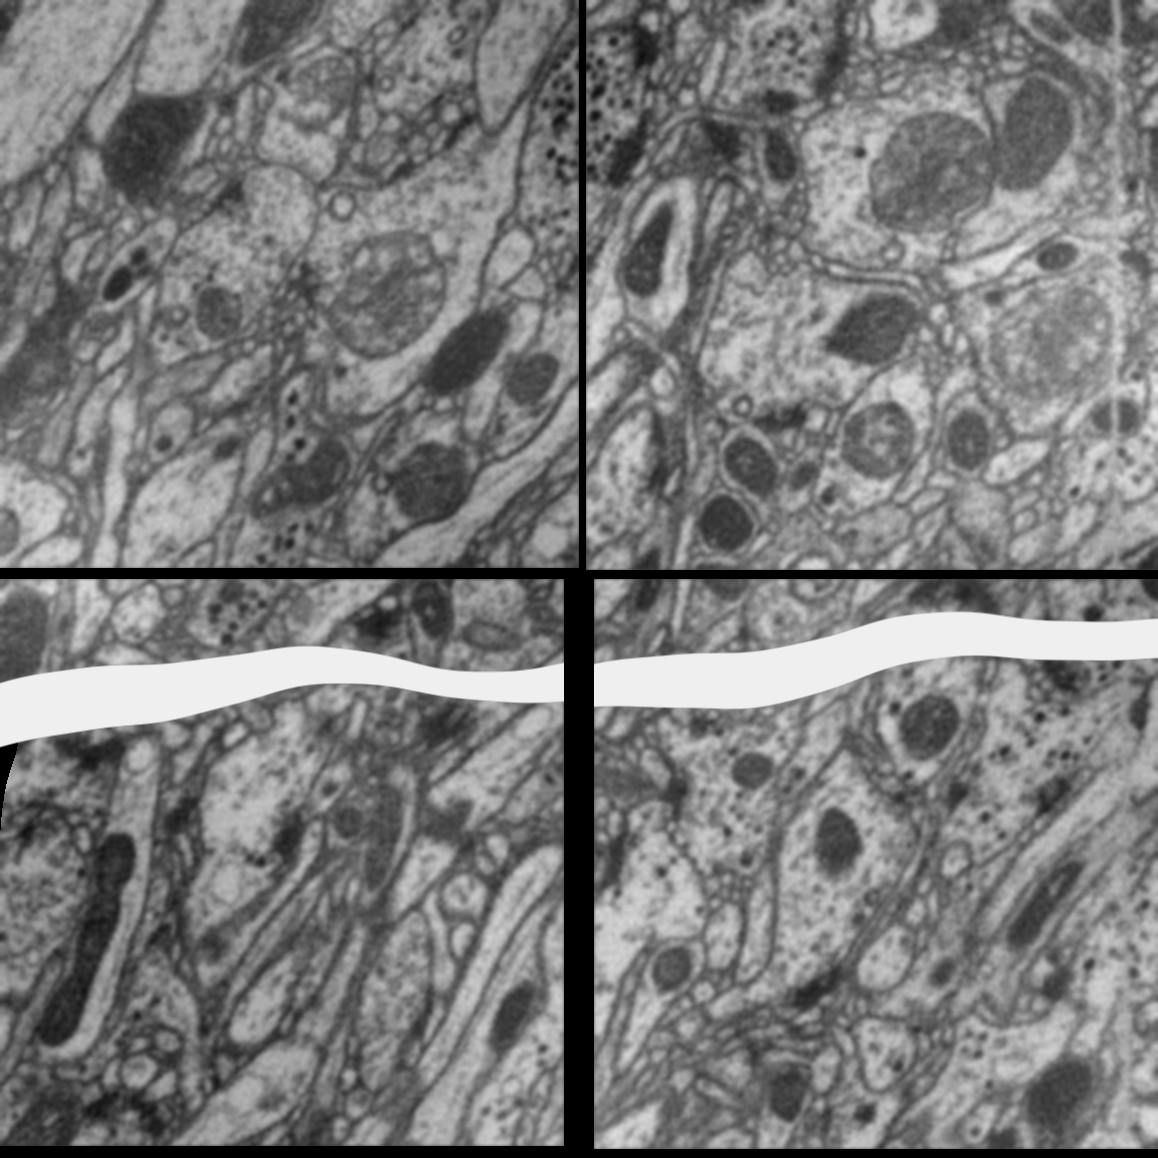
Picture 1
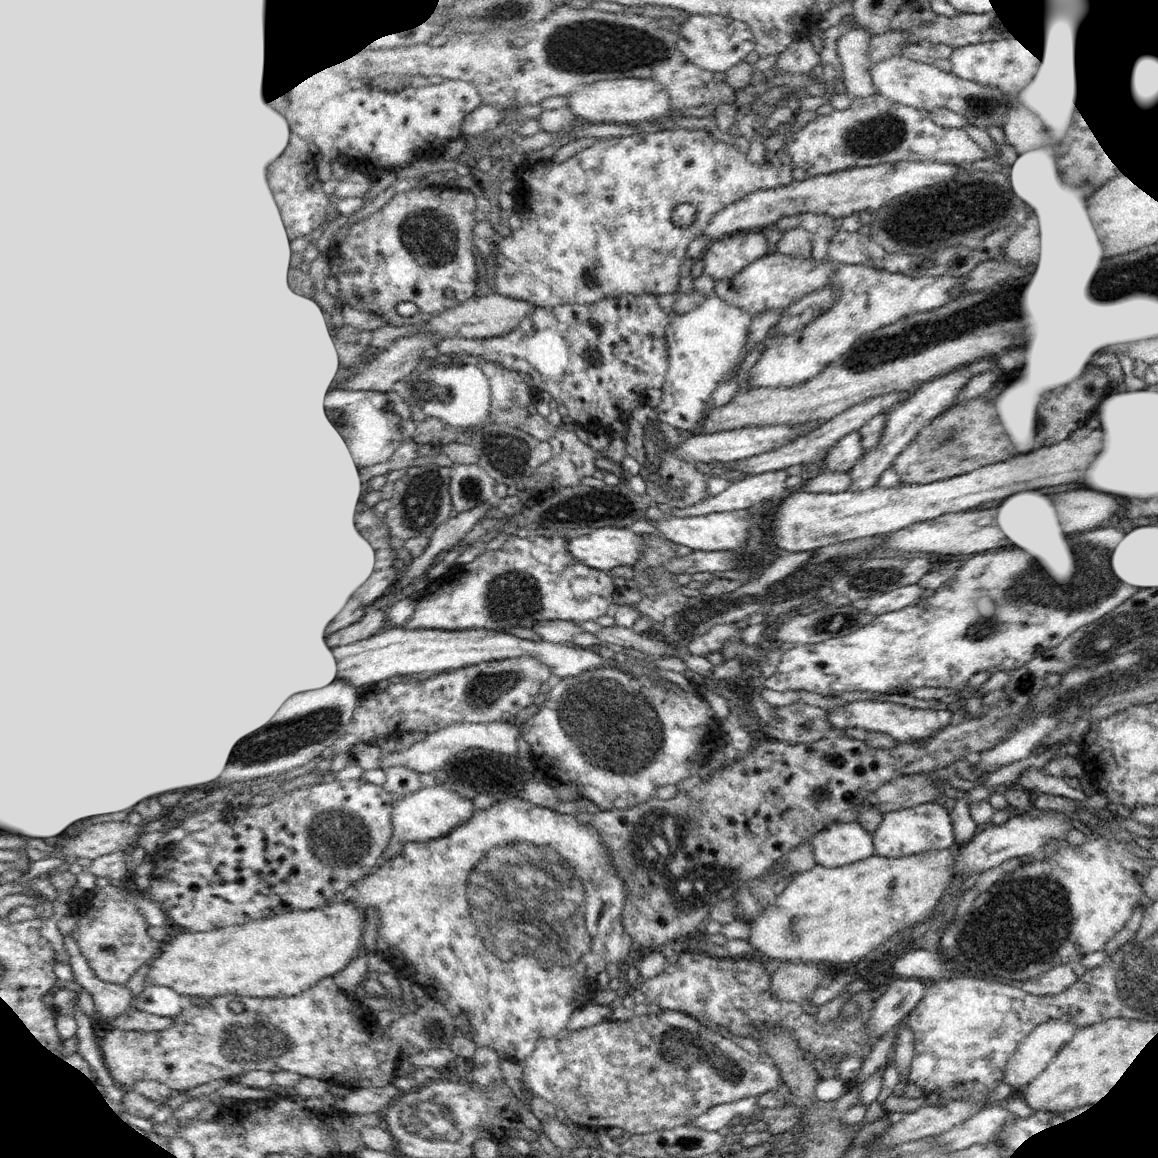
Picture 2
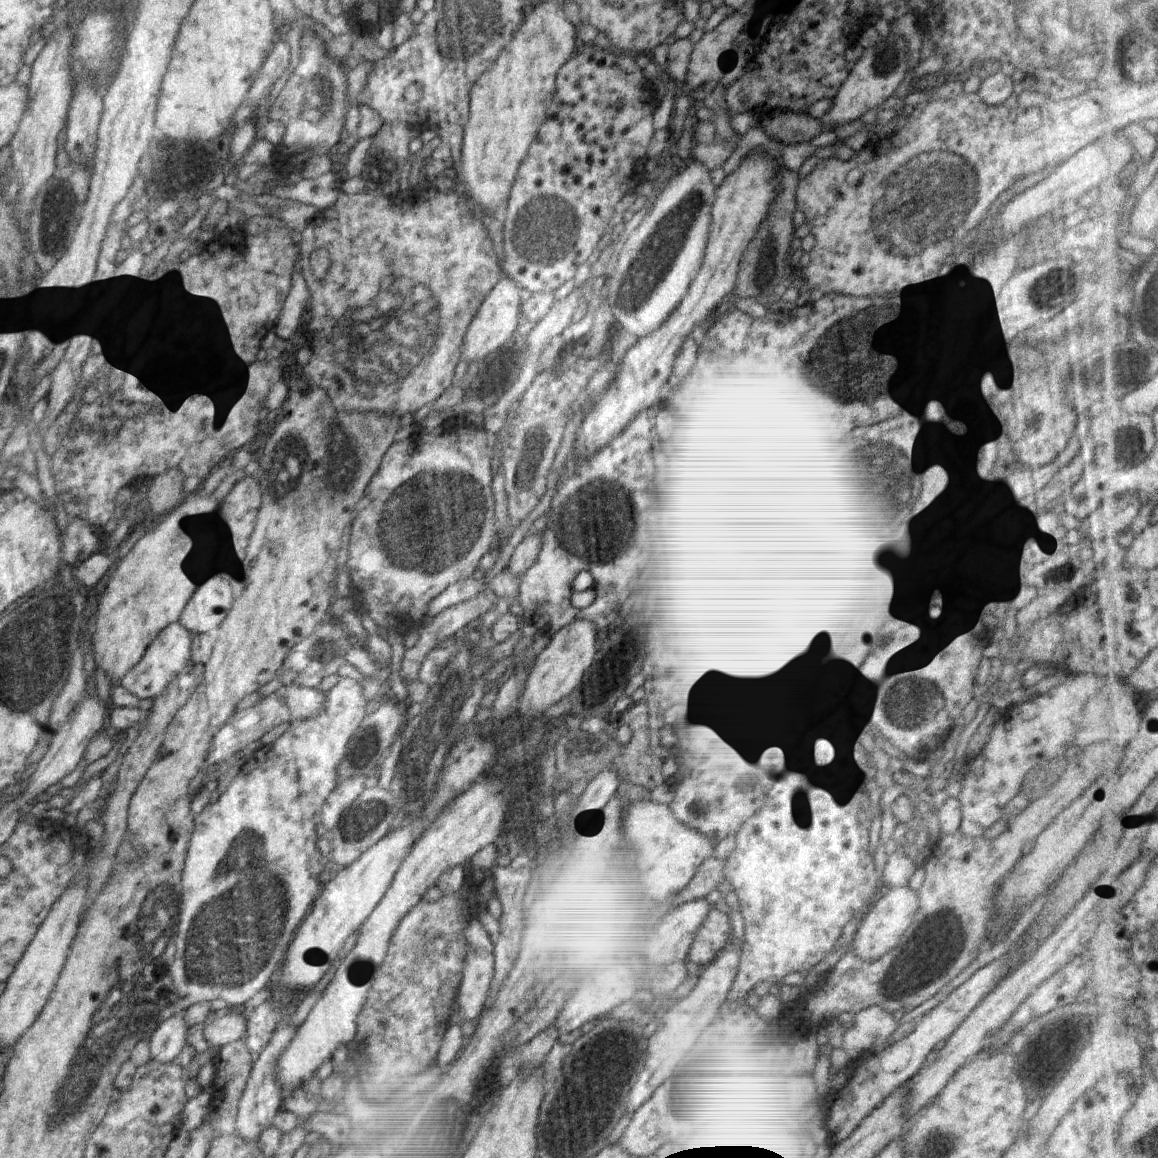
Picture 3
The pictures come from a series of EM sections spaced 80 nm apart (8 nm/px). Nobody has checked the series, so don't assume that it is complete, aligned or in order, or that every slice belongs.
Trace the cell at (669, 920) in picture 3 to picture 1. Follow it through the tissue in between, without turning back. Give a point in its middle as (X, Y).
(669, 973)

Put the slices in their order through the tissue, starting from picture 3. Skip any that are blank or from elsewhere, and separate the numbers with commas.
3, 2, 1

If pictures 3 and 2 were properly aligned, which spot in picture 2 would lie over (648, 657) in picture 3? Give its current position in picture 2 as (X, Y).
(572, 489)

